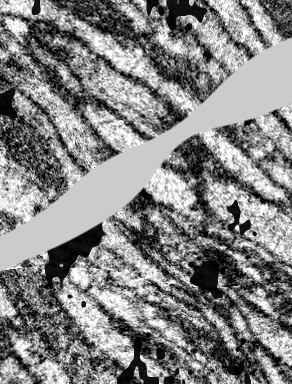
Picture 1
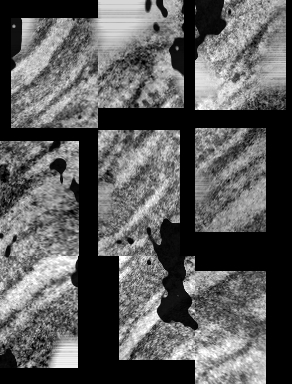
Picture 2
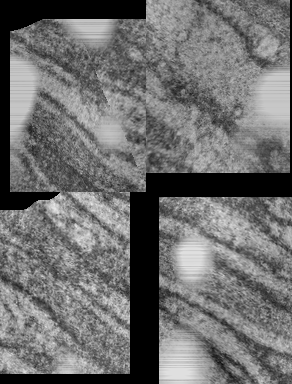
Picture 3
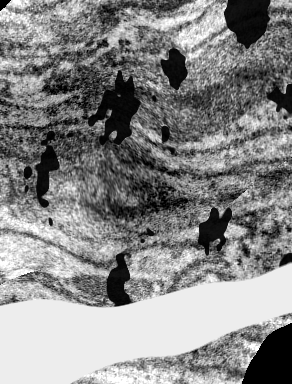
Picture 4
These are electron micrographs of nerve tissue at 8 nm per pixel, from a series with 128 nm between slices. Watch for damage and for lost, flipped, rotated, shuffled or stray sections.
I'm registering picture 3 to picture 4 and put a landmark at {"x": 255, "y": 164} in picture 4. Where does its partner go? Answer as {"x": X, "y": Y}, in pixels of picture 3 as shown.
{"x": 291, "y": 283}

